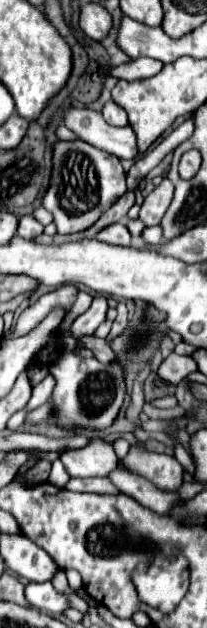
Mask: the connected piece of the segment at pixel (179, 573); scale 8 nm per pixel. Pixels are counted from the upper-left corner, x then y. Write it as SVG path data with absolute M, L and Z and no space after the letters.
M169 558L151 566L141 566L133 574L139 598L161 612L177 608L189 588L189 570L185 558Z

